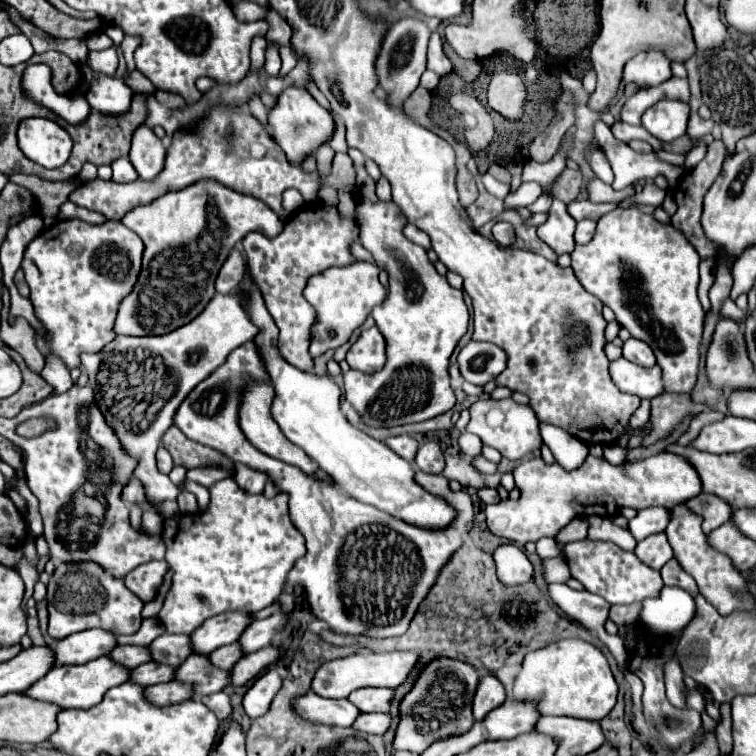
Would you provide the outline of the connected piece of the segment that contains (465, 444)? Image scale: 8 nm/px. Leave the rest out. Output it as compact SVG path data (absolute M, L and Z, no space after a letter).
M462 432L460 438L458 438L458 446L460 446L460 452L464 456L468 456L470 460L474 460L476 456L482 454L482 442L478 440L478 436L470 434L470 432Z

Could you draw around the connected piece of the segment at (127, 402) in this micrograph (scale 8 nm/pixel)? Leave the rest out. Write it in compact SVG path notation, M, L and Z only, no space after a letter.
M216 294L208 306L202 310L200 316L196 316L190 324L162 334L162 336L116 336L102 352L98 354L82 354L80 360L88 370L90 386L94 388L94 400L106 416L106 424L114 428L118 434L118 440L122 444L122 450L136 460L134 476L144 484L146 498L150 502L162 502L162 500L176 500L178 498L178 486L170 482L166 474L160 474L156 468L156 450L160 446L162 434L174 424L174 412L178 410L178 404L188 396L190 390L194 390L196 384L200 384L204 378L208 378L224 360L226 356L238 348L240 344L252 340L256 336L256 326L250 322L248 314L242 310L238 296L234 294Z

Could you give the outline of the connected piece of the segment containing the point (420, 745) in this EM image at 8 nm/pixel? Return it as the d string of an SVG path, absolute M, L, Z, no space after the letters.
M444 656L430 660L422 668L412 690L400 702L400 724L396 728L392 748L422 754L436 740L468 732L474 724L472 700L478 680L478 672L472 664Z

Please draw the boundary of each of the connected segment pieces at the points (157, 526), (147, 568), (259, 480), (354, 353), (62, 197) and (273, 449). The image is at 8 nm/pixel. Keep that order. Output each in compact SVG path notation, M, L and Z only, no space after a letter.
M144 508L142 512L142 526L148 534L160 534L162 532L162 516L158 516L158 512L154 508Z
M160 560L160 562L148 562L142 564L140 568L134 568L132 572L126 574L126 586L142 600L148 602L156 596L164 574L168 572L168 562Z
M236 464L236 474L234 474L234 480L236 480L236 484L238 484L244 492L250 492L252 496L262 494L264 484L266 484L266 476L264 476L262 472L250 470L250 468L242 466L242 464Z
M370 328L360 334L360 338L348 350L346 362L350 364L350 368L364 374L374 374L382 368L382 364L386 362L386 348L384 336L378 332L378 328Z
M15 173L9 181L29 190L39 204L44 216L56 216L58 206L68 200L68 194L80 184L78 178L68 178L60 182L48 182L36 175Z
M252 382L250 388L246 388L246 394L242 398L242 408L240 408L240 428L244 432L244 436L264 454L282 460L286 464L298 466L302 472L306 474L314 474L318 470L318 464L314 464L298 446L290 444L290 440L286 440L286 436L282 436L282 430L278 428L276 420L270 416L270 404L274 402L274 388L268 384L256 384Z

